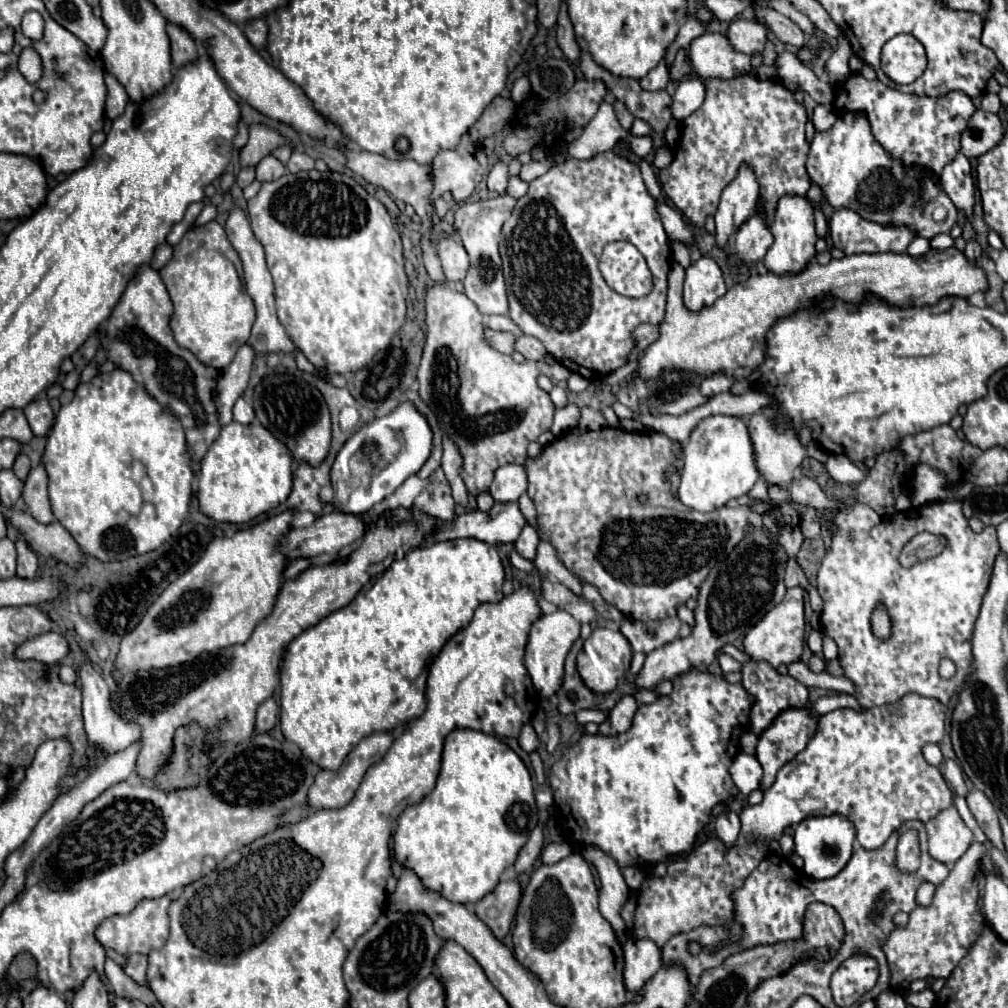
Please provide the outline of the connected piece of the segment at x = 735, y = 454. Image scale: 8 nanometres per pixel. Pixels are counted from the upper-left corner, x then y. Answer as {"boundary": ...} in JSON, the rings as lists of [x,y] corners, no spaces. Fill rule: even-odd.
{"boundary":[[[710,415],[700,421],[700,427],[696,425],[684,445],[684,469],[680,475],[678,495],[690,509],[714,511],[714,507],[722,507],[730,499],[746,495],[758,477],[760,473],[756,467],[754,445],[744,419],[732,415]],[[698,435],[706,437],[706,449],[698,449]]]}

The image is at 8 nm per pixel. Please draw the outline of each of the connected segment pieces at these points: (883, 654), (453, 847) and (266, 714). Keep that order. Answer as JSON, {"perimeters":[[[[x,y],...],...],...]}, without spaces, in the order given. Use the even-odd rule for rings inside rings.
{"perimeters":[[[[932,501],[908,511],[898,511],[894,515],[878,515],[874,509],[862,503],[854,503],[848,511],[836,513],[838,533],[832,535],[832,549],[826,553],[818,571],[818,593],[824,599],[822,627],[824,633],[836,641],[838,659],[844,669],[844,677],[854,681],[856,699],[860,707],[870,709],[876,705],[886,705],[898,701],[906,693],[918,693],[934,697],[948,705],[952,695],[964,685],[966,677],[974,671],[972,663],[972,631],[978,619],[982,597],[988,589],[994,559],[1000,551],[996,529],[984,527],[982,533],[970,529],[968,519],[962,515],[958,501]],[[930,531],[934,535],[946,535],[948,547],[926,561],[914,563],[912,567],[902,567],[898,555],[902,547],[918,533]],[[870,605],[884,605],[892,623],[892,635],[888,639],[878,639],[870,631]],[[948,657],[956,663],[956,675],[952,681],[944,681],[938,675],[940,661]]],[[[456,729],[444,741],[442,765],[436,787],[418,805],[398,817],[394,831],[394,859],[400,867],[414,871],[428,891],[440,893],[450,903],[478,903],[498,885],[502,871],[514,864],[518,851],[538,825],[538,809],[532,779],[522,759],[502,741],[482,731]]],[[[272,697],[266,699],[266,701],[258,707],[258,711],[256,711],[256,729],[262,731],[262,733],[268,733],[268,731],[276,725],[278,713],[280,713],[278,703],[276,703]]]]}

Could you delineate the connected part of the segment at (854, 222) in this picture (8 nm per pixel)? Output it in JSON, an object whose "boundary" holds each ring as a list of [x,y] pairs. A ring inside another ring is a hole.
{"boundary":[[[838,209],[830,219],[830,237],[834,241],[834,247],[844,251],[844,255],[884,253],[884,251],[904,253],[910,241],[916,237],[916,233],[912,229],[906,229],[906,225],[874,225],[874,221],[864,221],[852,209]]]}

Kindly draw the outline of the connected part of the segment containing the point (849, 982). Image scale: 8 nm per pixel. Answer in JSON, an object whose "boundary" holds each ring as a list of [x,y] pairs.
{"boundary":[[[854,953],[848,957],[832,975],[830,987],[832,997],[838,1007],[848,1007],[876,985],[878,963],[874,957],[864,953]]]}

